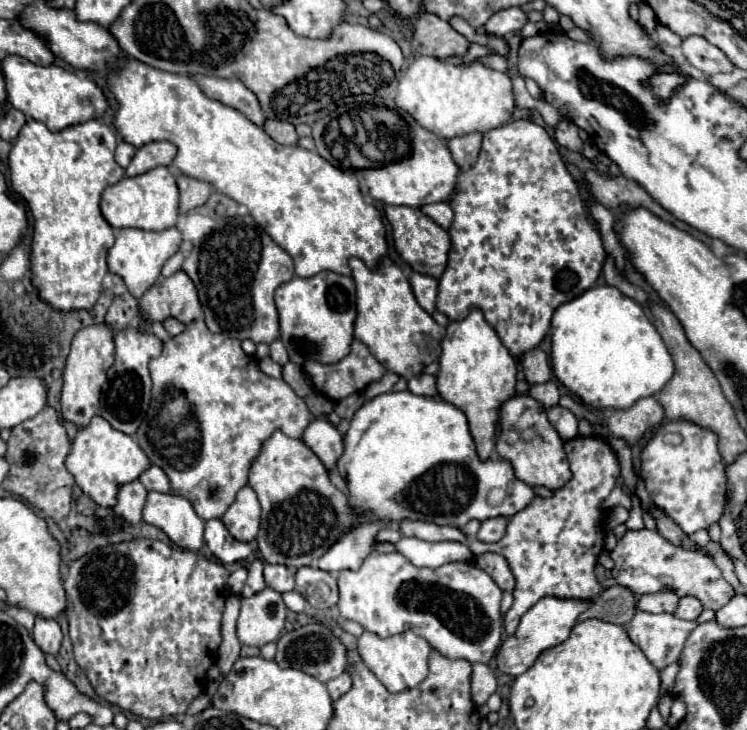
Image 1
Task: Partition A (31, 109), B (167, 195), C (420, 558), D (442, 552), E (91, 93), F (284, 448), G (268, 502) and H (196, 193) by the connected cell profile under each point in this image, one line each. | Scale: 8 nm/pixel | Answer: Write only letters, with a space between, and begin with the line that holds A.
A E
B
C D
F G
H

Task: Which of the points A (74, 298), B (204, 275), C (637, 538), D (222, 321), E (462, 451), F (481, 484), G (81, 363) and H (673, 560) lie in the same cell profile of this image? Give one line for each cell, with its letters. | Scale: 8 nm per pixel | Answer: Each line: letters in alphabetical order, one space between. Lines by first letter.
A
B D
C H
E F
G

